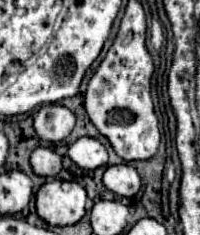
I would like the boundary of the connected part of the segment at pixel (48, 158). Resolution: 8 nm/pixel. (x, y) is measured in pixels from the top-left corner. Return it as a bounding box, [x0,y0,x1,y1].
[31,148,61,178]

